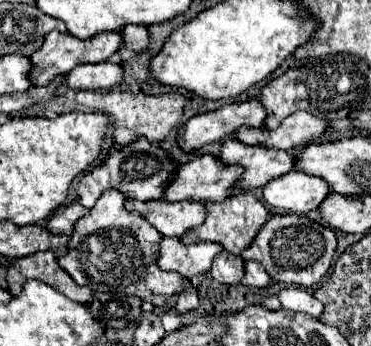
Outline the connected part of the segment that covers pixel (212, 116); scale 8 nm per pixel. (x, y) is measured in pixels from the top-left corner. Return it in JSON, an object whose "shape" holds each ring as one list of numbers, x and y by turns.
{"shape":[[259,99,231,103,189,119,179,131,177,141,183,151,191,153,207,143,235,137,239,127,265,127,265,117,267,111]]}

